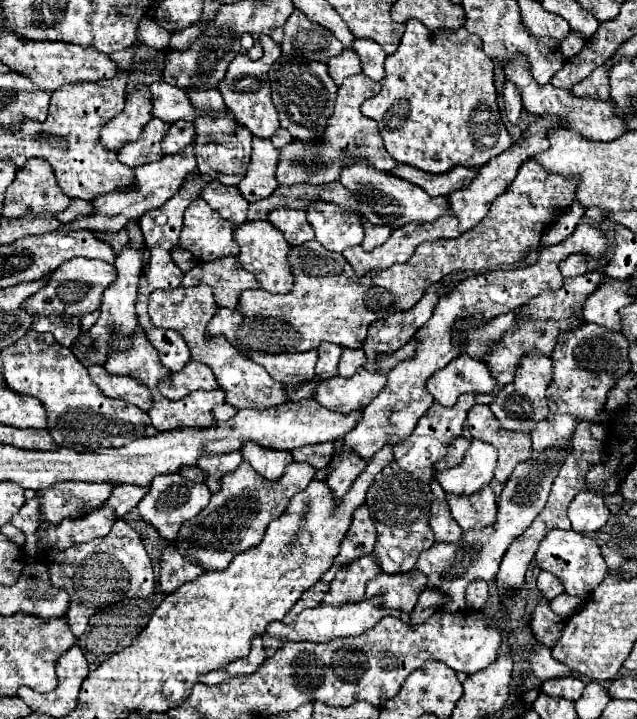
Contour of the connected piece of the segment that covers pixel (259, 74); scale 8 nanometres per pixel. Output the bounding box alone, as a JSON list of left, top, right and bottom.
[220,35,280,137]

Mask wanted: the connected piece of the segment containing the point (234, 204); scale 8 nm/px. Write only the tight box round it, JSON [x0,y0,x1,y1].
[202,181,250,225]

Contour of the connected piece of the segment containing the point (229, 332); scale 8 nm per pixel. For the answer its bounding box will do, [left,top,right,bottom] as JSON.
[208,307,242,345]

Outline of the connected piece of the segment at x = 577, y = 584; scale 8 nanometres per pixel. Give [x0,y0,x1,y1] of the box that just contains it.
[534,531,606,599]

